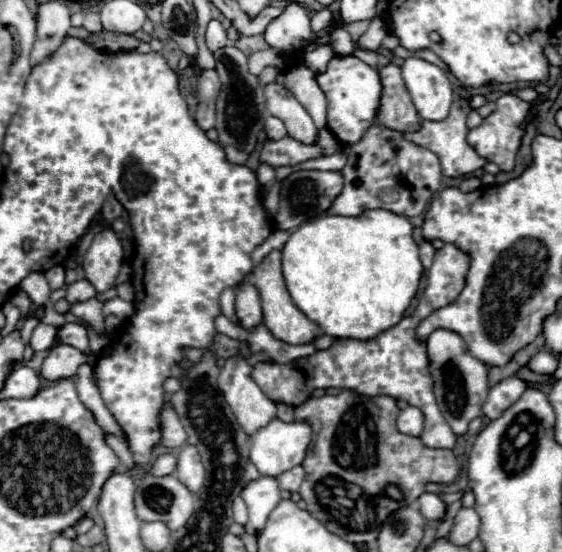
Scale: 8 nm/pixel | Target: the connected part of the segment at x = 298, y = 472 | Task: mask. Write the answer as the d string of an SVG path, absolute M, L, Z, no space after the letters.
M301 466L291 468L289 472L285 472L283 476L279 476L279 478L277 478L277 482L279 482L279 490L297 492L297 490L299 490L299 486L301 486L301 482L303 482L303 476L305 476L305 472L303 472L303 468L301 468Z

